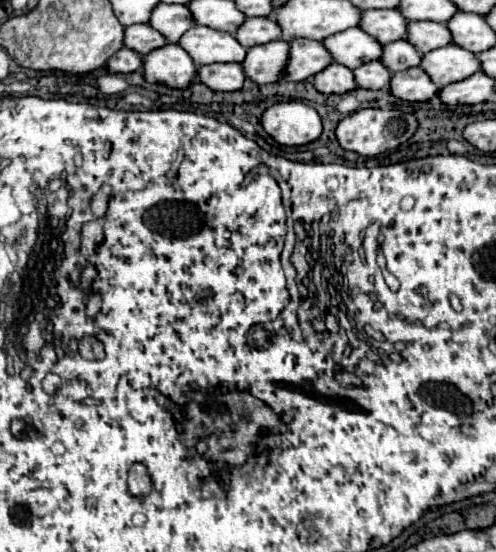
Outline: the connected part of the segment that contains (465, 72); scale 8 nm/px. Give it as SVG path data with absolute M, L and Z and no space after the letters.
M448 44L424 54L420 68L424 68L424 72L436 86L446 86L478 72L480 62L472 52L462 50L456 44Z

